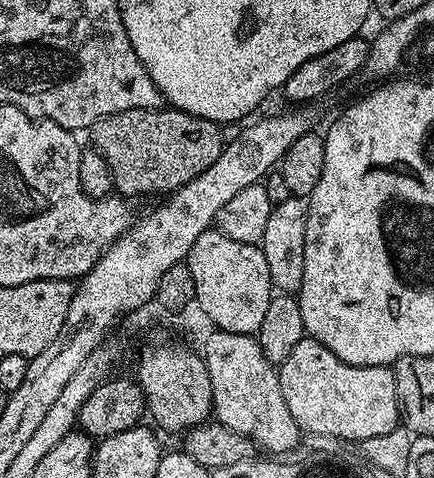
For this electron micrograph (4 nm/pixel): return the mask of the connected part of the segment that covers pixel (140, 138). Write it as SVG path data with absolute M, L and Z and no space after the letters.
M162 106L158 109L140 108L123 110L123 114L111 114L95 121L91 129L91 144L99 154L103 154L107 166L111 166L114 189L126 198L134 198L133 196L137 195L151 196L155 192L176 192L187 182L191 182L191 178L199 178L199 174L203 174L203 170L210 168L215 158L219 158L223 147L221 132L222 129L207 118L178 112L172 106Z

